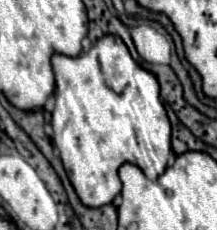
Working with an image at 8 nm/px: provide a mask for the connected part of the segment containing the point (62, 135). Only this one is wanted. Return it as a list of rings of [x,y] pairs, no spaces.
[[[106,35],[98,39],[90,51],[78,57],[54,55],[52,67],[56,75],[56,93],[54,93],[54,111],[51,113],[50,124],[54,129],[54,145],[60,152],[59,156],[68,173],[72,187],[76,189],[80,201],[90,207],[108,205],[120,193],[118,169],[124,163],[132,163],[144,171],[144,175],[156,181],[172,153],[170,147],[170,121],[166,109],[160,101],[160,87],[156,77],[142,69],[130,55],[124,41],[116,35]]]

